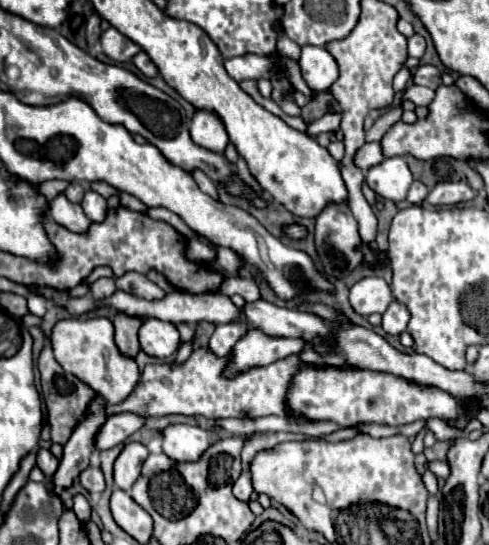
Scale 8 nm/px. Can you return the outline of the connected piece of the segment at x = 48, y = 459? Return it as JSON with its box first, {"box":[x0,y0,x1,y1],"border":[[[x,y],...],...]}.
{"box":[35,448,59,478],"border":[[[39,448],[39,450],[35,452],[35,456],[37,456],[37,466],[43,470],[43,474],[45,474],[47,478],[51,478],[51,476],[55,474],[57,466],[59,466],[59,460],[57,460],[49,450],[45,450],[45,448]]]}

